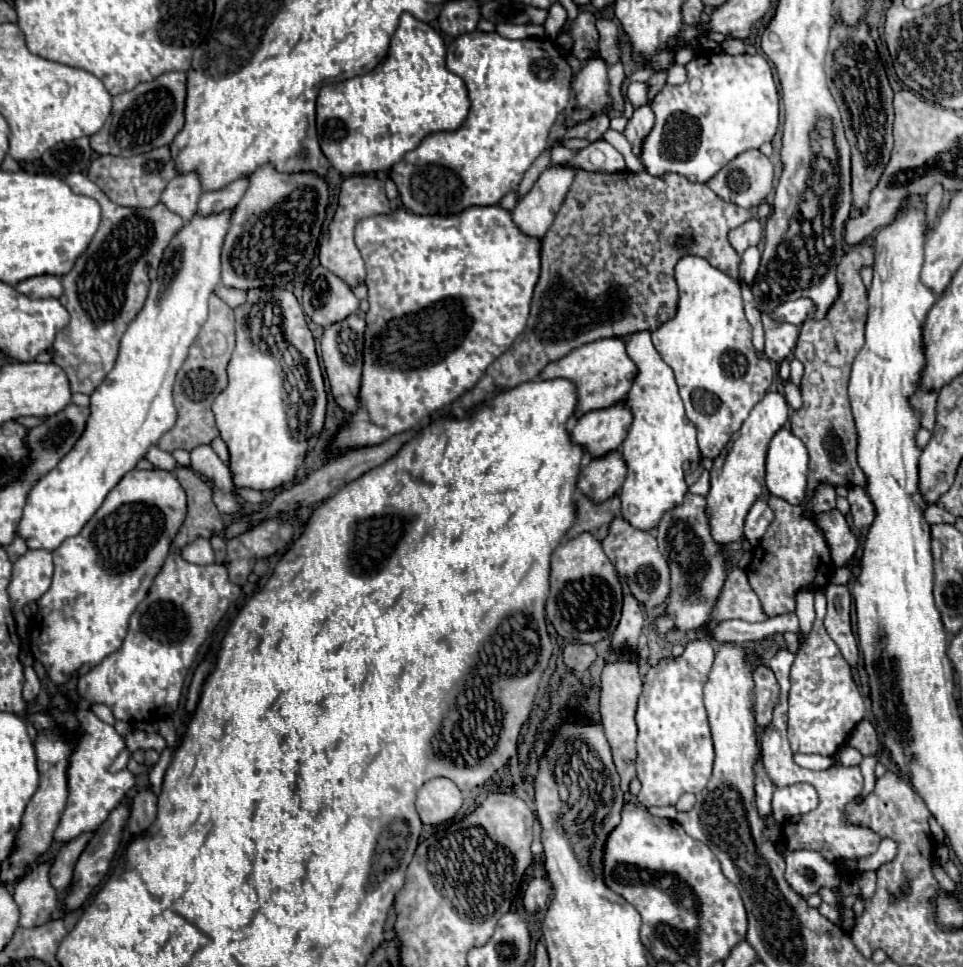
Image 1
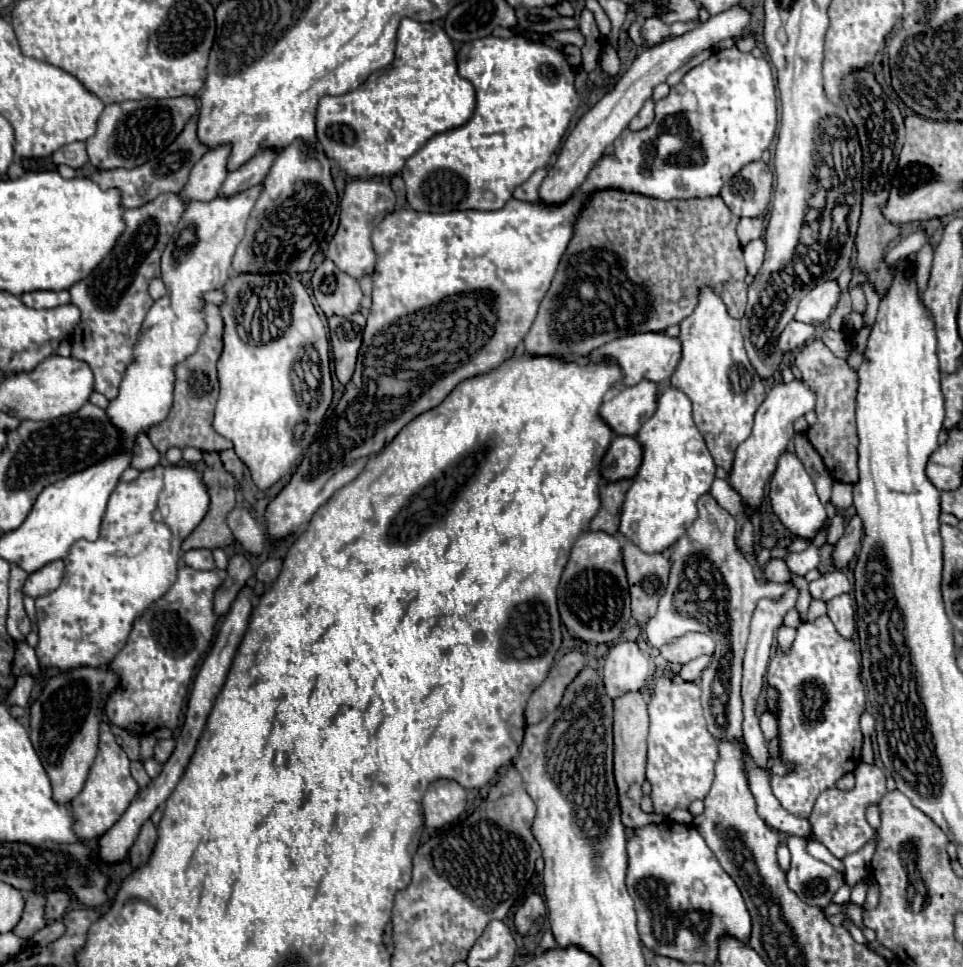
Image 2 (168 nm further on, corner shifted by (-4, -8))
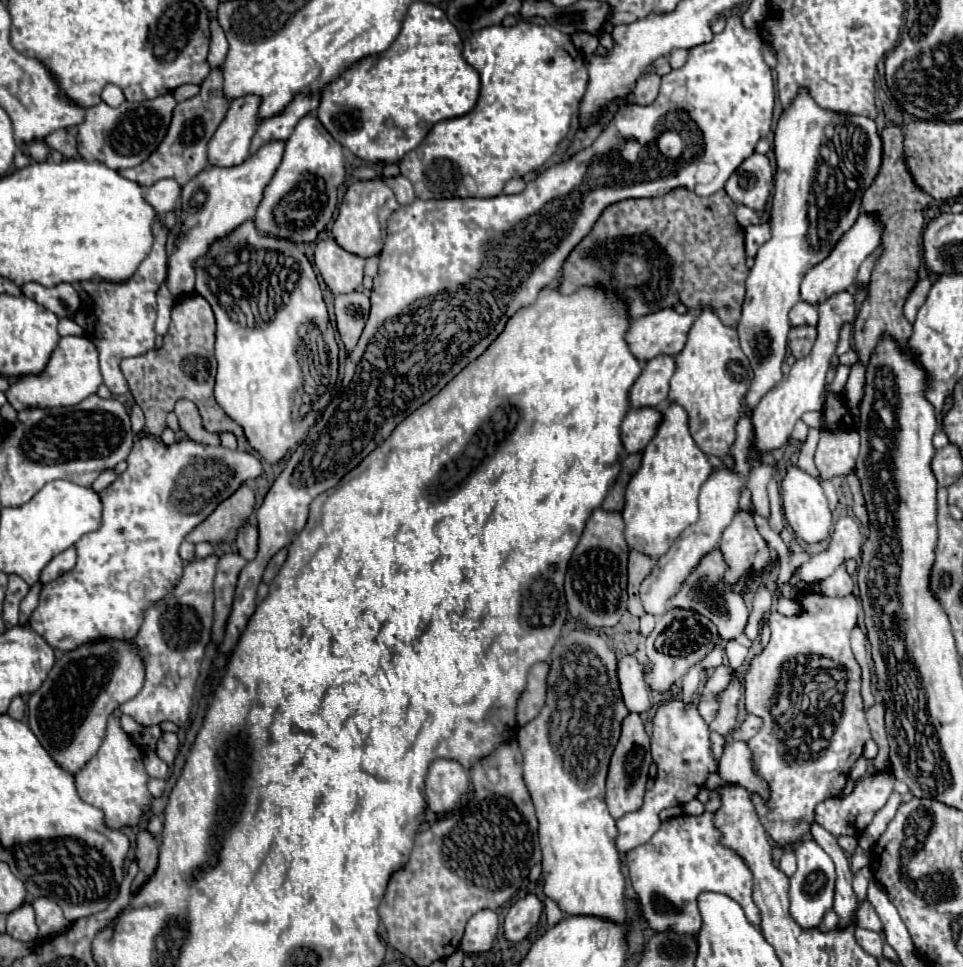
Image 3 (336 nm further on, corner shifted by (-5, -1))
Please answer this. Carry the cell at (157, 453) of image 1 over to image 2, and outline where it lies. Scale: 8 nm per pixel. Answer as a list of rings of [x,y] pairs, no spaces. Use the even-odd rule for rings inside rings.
[[[140,433],[134,439],[130,467],[134,467],[134,469],[150,469],[152,465],[158,465],[158,461],[160,461],[160,453],[154,449],[154,445],[148,439],[148,435]]]

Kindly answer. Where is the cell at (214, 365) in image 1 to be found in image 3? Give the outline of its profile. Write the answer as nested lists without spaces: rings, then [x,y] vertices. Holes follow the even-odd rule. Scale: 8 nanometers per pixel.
[[[197,294],[187,296],[173,308],[171,326],[163,338],[161,348],[153,348],[141,356],[121,360],[121,372],[129,382],[135,402],[141,406],[145,414],[145,426],[149,430],[147,432],[149,436],[161,438],[163,430],[167,428],[165,416],[175,408],[175,402],[179,398],[187,398],[199,408],[207,432],[215,434],[231,432],[235,434],[237,440],[243,440],[241,426],[227,418],[213,398],[217,372],[213,346],[215,346],[215,316],[209,302]]]

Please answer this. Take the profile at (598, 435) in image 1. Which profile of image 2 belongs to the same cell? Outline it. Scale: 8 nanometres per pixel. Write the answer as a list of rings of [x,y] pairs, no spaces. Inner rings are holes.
[[[648,379],[634,387],[624,387],[606,399],[600,415],[616,435],[636,435],[642,423],[654,415],[658,391],[658,383]]]

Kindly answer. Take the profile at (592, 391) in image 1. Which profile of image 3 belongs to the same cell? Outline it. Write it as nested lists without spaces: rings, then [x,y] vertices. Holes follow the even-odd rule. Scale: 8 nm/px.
[[[665,308],[655,314],[647,314],[645,318],[633,320],[625,334],[625,342],[641,364],[653,360],[659,354],[675,356],[683,350],[693,320],[695,318],[691,314],[681,316],[675,310]]]

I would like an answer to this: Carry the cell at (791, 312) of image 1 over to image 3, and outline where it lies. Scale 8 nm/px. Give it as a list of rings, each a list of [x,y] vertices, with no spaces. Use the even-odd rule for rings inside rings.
[[[859,214],[859,218],[853,224],[853,228],[843,234],[843,238],[837,242],[833,252],[823,262],[813,266],[813,270],[809,270],[805,274],[805,278],[801,282],[801,300],[809,302],[813,306],[819,306],[821,302],[829,300],[833,294],[849,290],[851,284],[855,282],[855,276],[857,276],[857,270],[859,270],[861,262],[879,246],[881,230],[883,230],[883,226],[879,224],[877,216],[873,216],[873,214]]]

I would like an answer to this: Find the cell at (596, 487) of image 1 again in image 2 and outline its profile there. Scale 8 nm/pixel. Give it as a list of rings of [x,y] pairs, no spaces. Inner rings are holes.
[[[616,435],[602,459],[602,477],[608,481],[634,477],[642,461],[642,445],[636,435]]]

